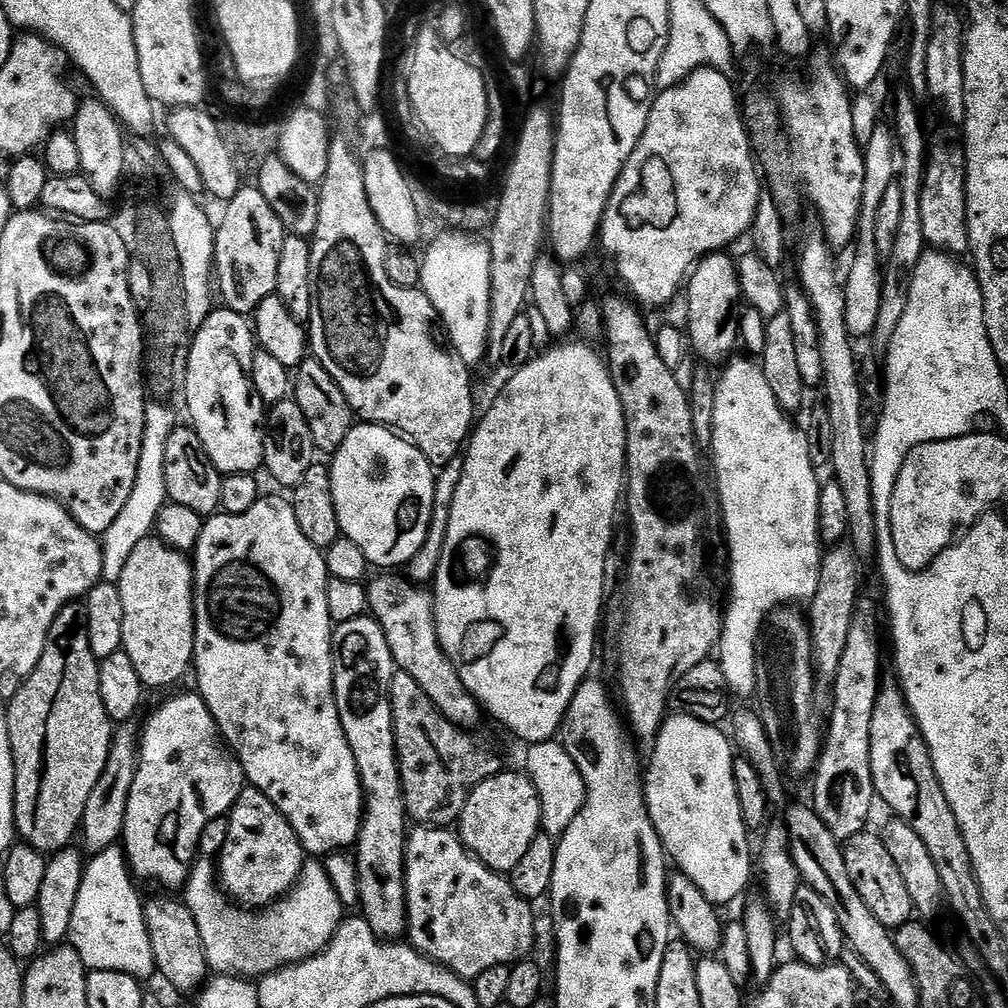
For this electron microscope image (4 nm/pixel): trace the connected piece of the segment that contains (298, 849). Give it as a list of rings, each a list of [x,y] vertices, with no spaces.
[[[245,786],[242,794],[238,794],[238,802],[234,802],[227,817],[226,846],[222,846],[218,857],[218,863],[220,863],[219,887],[225,893],[280,892],[276,894],[287,894],[291,892],[292,887],[300,878],[300,871],[304,868],[306,853],[304,847],[300,845],[298,834],[294,834],[294,826],[290,826],[290,822],[286,822],[286,818],[282,818],[278,806],[274,806],[274,802],[270,802],[270,798],[266,798],[266,794],[262,794],[257,788]]]

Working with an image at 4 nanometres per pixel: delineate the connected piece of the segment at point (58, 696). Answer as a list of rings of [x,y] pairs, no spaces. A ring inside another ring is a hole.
[[[73,602],[62,606],[60,613],[54,618],[50,626],[50,634],[46,638],[46,646],[42,650],[42,658],[38,666],[28,676],[23,677],[20,689],[16,697],[6,704],[8,710],[8,737],[12,747],[12,761],[14,762],[14,818],[19,839],[29,844],[34,850],[45,854],[55,854],[65,851],[72,839],[77,839],[82,822],[82,814],[86,810],[86,801],[90,799],[90,790],[98,786],[98,778],[106,770],[108,755],[112,749],[114,739],[114,721],[106,714],[106,706],[102,706],[102,690],[100,689],[100,661],[97,660],[94,650],[90,650],[90,638],[88,637],[88,609],[83,603]]]

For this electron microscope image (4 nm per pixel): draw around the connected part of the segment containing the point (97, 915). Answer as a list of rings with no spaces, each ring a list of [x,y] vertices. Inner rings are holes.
[[[120,846],[101,848],[95,853],[91,861],[87,861],[84,877],[78,890],[78,902],[74,902],[74,918],[70,922],[70,946],[82,958],[85,968],[97,972],[98,970],[114,970],[125,972],[136,977],[141,982],[147,982],[156,972],[154,950],[150,946],[150,934],[146,930],[146,909],[132,885],[133,873],[130,871],[128,857]]]

